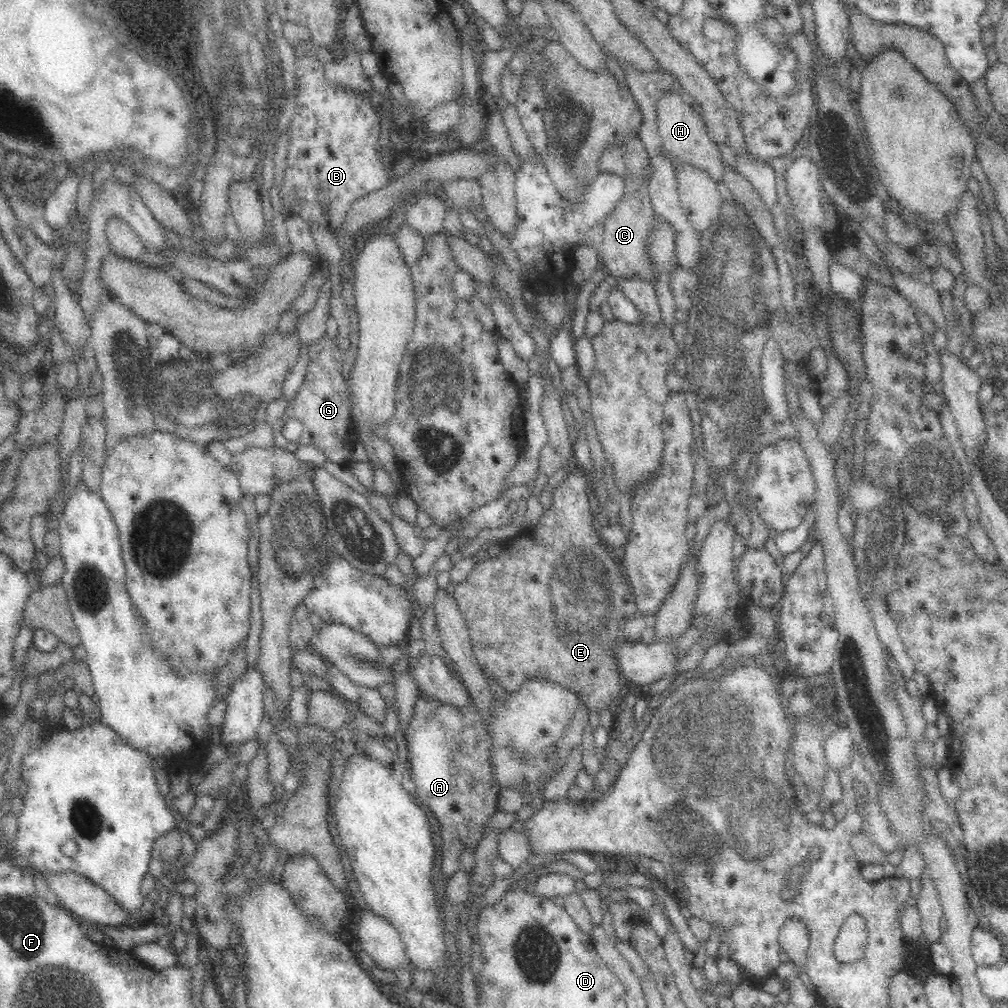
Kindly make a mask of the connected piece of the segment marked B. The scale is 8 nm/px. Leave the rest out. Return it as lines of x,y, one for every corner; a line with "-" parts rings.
314,56
295,60
299,94
295,100
295,115
289,125
290,146
288,146
285,175
279,196
283,204
291,209
294,204
292,194
296,192
296,198
305,200
301,218
305,221
313,220
318,226
326,226
332,230
343,226
354,202
384,188
390,183
392,174
390,167
382,161
378,150
381,119
376,109
366,103
360,94
332,85
326,79
324,65

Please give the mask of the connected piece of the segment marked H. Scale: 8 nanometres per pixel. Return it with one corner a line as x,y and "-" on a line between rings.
666,93
657,104
657,132
662,150
669,156
674,172
682,165
698,168
707,172
715,181
722,178
722,161
720,161
719,145
708,135
705,123
694,113
684,94

